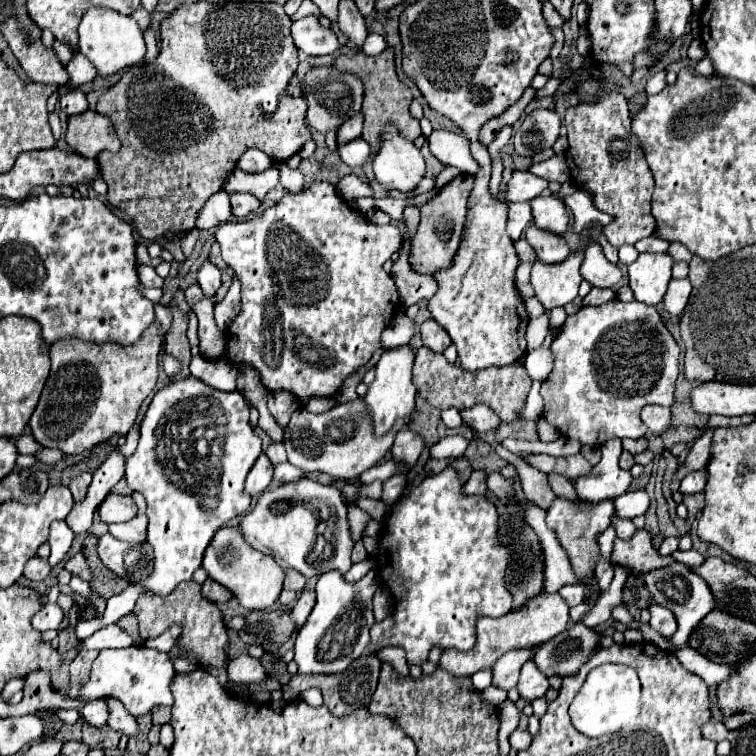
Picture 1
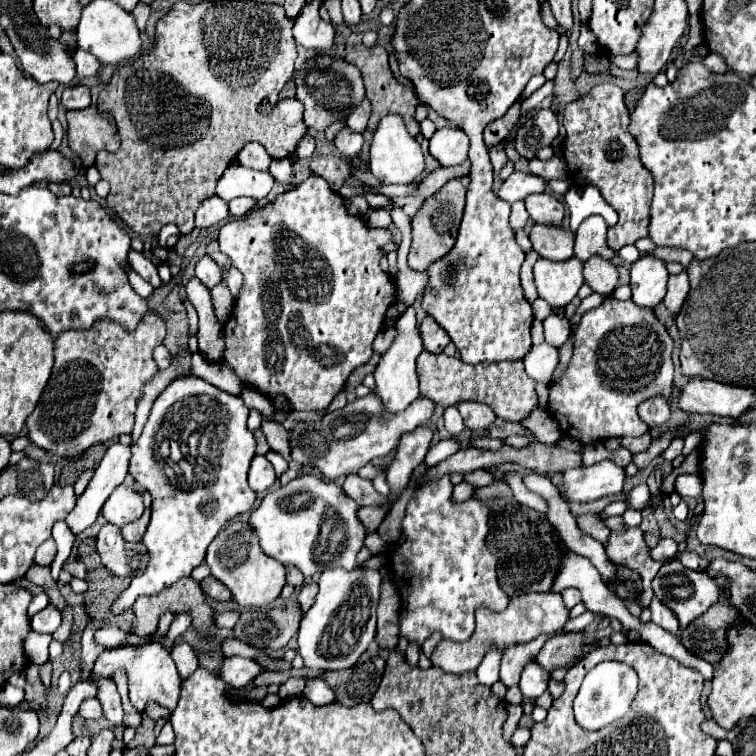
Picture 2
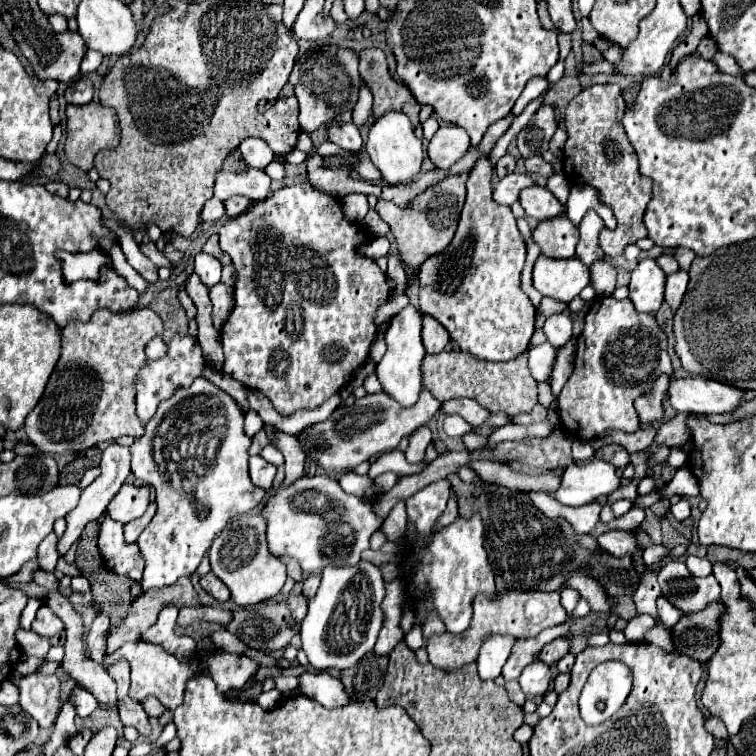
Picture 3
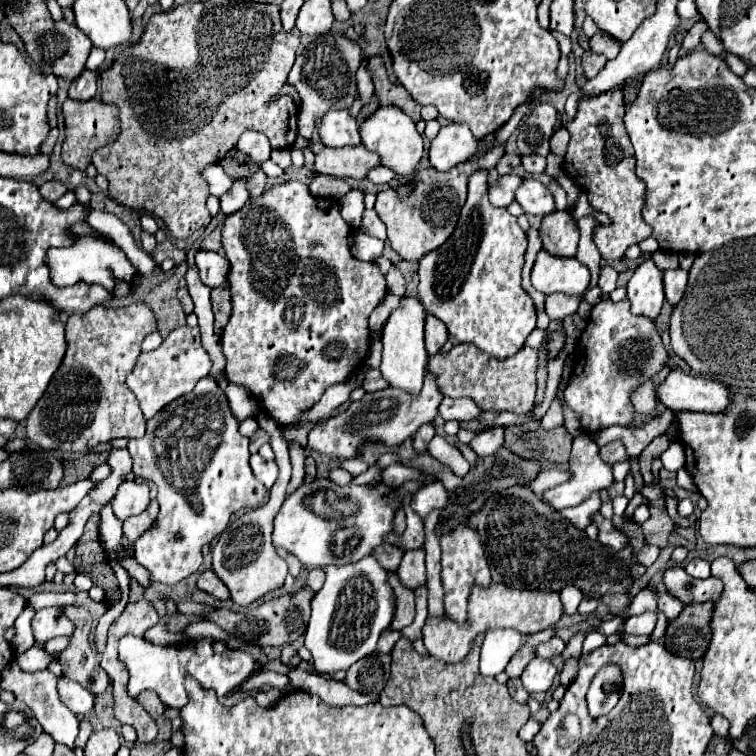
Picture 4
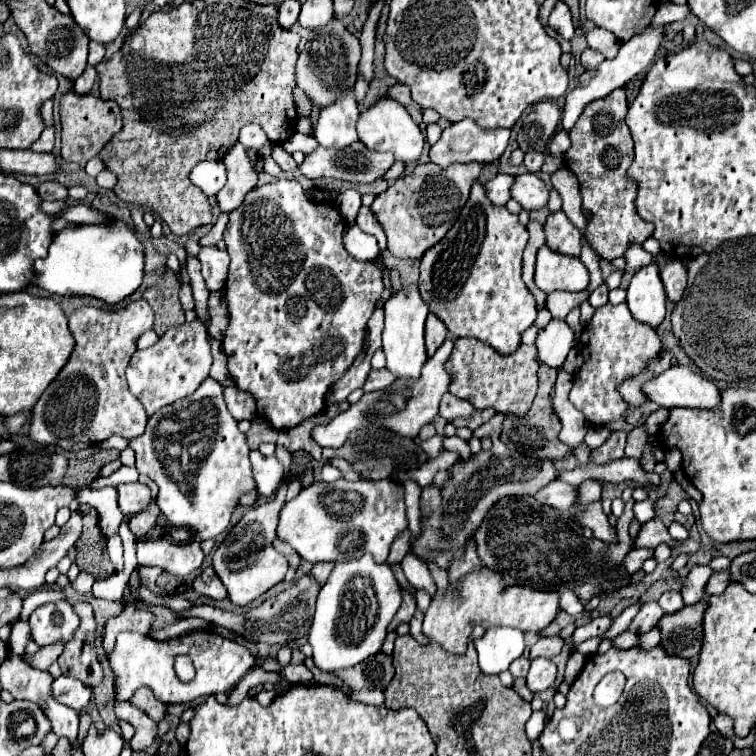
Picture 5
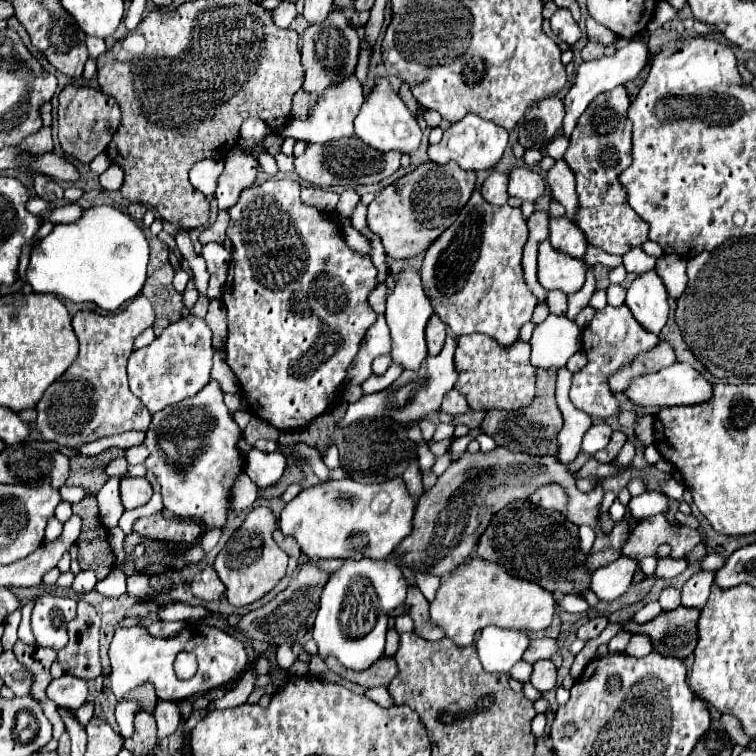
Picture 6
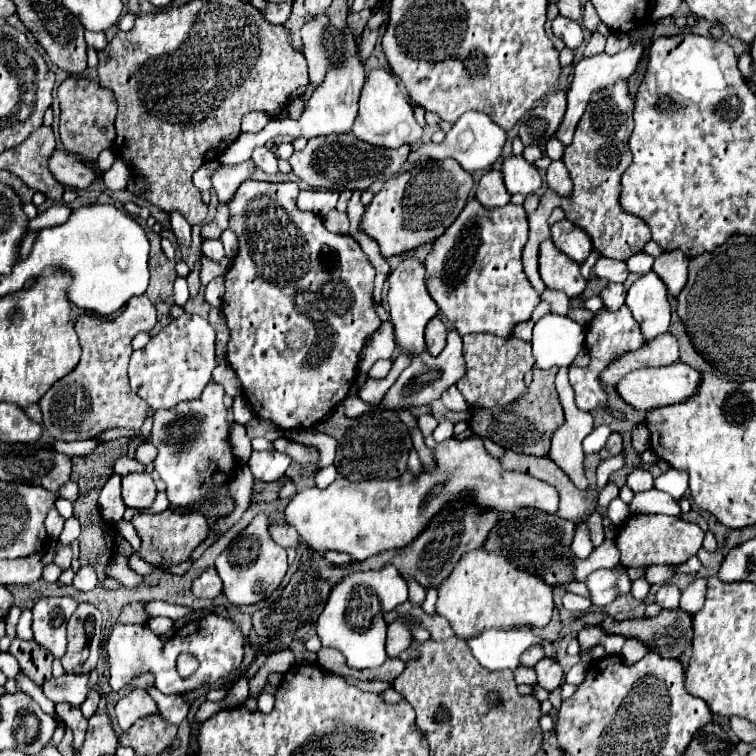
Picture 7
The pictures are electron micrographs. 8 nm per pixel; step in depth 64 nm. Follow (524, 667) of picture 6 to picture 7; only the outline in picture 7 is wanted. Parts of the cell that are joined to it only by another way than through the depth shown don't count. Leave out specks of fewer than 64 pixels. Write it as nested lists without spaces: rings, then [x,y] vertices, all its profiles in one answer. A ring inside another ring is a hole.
[[[516,668],[514,670],[516,674],[516,684],[530,684],[530,686],[536,686],[536,672],[534,668]]]

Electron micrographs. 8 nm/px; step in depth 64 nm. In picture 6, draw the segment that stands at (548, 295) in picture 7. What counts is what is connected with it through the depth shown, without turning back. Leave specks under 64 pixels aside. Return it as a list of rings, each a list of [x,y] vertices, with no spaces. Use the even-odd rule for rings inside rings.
[[[560,290],[548,292],[546,302],[548,302],[552,314],[566,314],[566,308],[568,308],[568,296],[566,296],[564,292],[560,292]]]

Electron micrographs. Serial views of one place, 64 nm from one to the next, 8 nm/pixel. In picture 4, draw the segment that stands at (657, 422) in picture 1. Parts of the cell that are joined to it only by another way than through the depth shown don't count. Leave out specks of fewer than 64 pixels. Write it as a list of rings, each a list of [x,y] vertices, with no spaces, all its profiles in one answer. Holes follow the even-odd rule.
[[[666,364],[656,376],[648,378],[644,384],[640,384],[640,386],[636,386],[636,388],[632,390],[630,400],[632,400],[632,406],[634,406],[636,412],[648,414],[648,412],[652,412],[652,410],[656,408],[656,404],[658,404],[656,386],[668,376],[668,372],[670,372],[670,364]]]

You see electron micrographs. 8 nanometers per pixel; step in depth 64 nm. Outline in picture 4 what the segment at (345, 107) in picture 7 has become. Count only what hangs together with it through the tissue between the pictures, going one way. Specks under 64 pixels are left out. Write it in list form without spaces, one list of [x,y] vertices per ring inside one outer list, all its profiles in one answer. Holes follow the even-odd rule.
[[[348,108],[328,110],[320,120],[318,134],[320,134],[320,142],[330,148],[362,144],[358,134],[358,122],[348,112]]]

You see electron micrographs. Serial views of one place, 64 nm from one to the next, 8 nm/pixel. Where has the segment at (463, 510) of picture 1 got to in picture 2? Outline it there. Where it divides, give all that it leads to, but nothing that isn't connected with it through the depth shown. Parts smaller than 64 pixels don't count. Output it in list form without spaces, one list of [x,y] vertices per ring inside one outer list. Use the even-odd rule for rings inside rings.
[[[442,476],[414,490],[412,498],[408,500],[406,516],[402,520],[402,536],[390,556],[392,580],[398,586],[402,598],[400,636],[404,636],[406,640],[416,640],[420,646],[436,630],[440,630],[444,638],[450,638],[454,642],[466,642],[472,636],[474,612],[480,604],[488,606],[494,612],[500,612],[508,606],[508,596],[502,592],[496,578],[498,560],[488,552],[486,546],[488,508],[480,500],[454,504],[452,488],[454,486],[450,482],[450,476]]]

